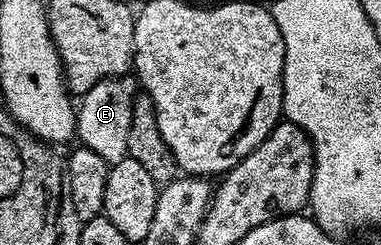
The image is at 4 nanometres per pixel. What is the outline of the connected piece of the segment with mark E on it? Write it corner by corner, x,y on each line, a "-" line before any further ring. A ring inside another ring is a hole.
132,75
112,76
87,90
76,105
76,139
84,147
95,150
111,166
128,156
127,134
131,130
131,110
139,95
139,84
-
81,139
81,140
80,140

